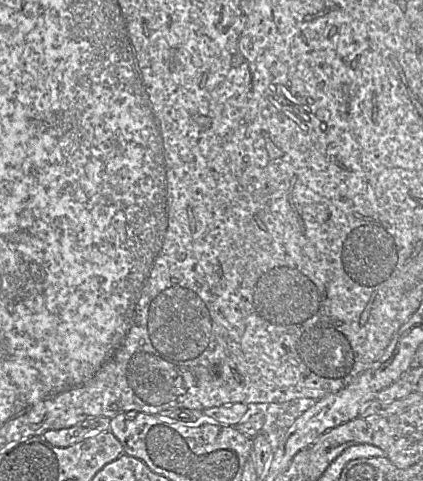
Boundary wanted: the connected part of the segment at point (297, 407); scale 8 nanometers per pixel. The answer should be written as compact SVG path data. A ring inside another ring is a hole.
M296 400L288 403L269 404L263 408L264 425L261 432L266 435L274 451L298 416L315 402L313 400Z

